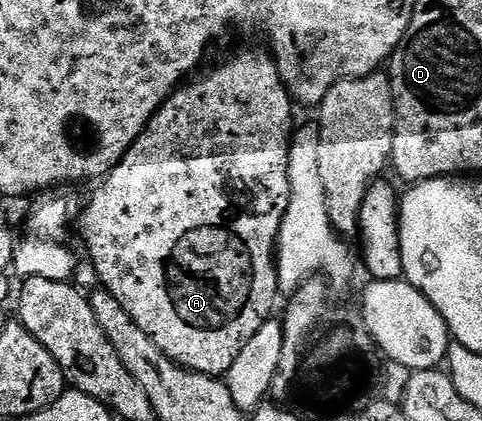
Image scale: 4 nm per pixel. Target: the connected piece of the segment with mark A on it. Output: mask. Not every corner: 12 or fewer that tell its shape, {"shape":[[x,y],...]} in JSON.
{"shape":[[272,53],[177,87],[79,215],[100,285],[224,376],[274,317]]}

